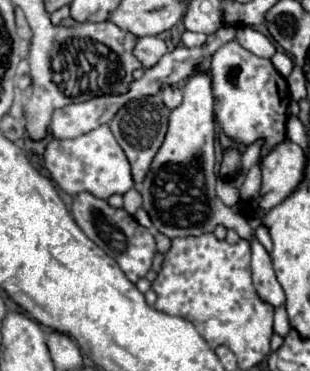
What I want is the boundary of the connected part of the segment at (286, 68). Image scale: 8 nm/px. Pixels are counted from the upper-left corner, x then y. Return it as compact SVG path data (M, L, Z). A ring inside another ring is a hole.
M277 52L273 58L271 58L271 62L273 62L273 66L287 78L289 74L291 74L291 70L293 70L293 62L291 62L291 58L287 56L287 54L283 54L283 52Z

